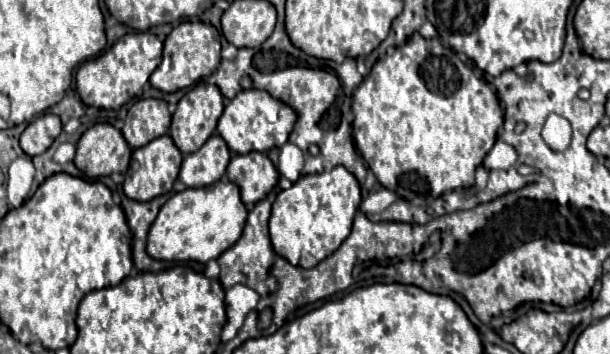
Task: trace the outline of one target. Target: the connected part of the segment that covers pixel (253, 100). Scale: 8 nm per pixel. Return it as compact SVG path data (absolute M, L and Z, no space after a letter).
M248 89L248 91L240 91L234 99L228 101L218 121L218 133L224 137L232 153L238 155L246 155L250 151L266 153L274 147L282 147L288 141L296 121L298 121L298 113L292 107L288 107L284 101L272 97L268 91Z

